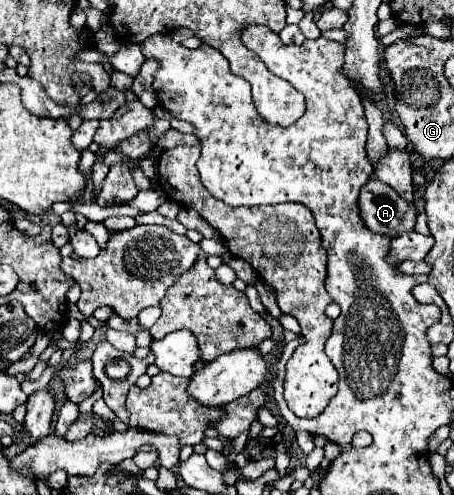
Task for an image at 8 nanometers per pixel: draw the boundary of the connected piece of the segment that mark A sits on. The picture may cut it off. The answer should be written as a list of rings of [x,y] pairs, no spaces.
[[[372,178],[362,186],[358,208],[360,218],[374,234],[398,238],[414,230],[412,218],[416,222],[416,212],[410,212],[410,206],[378,178]]]

